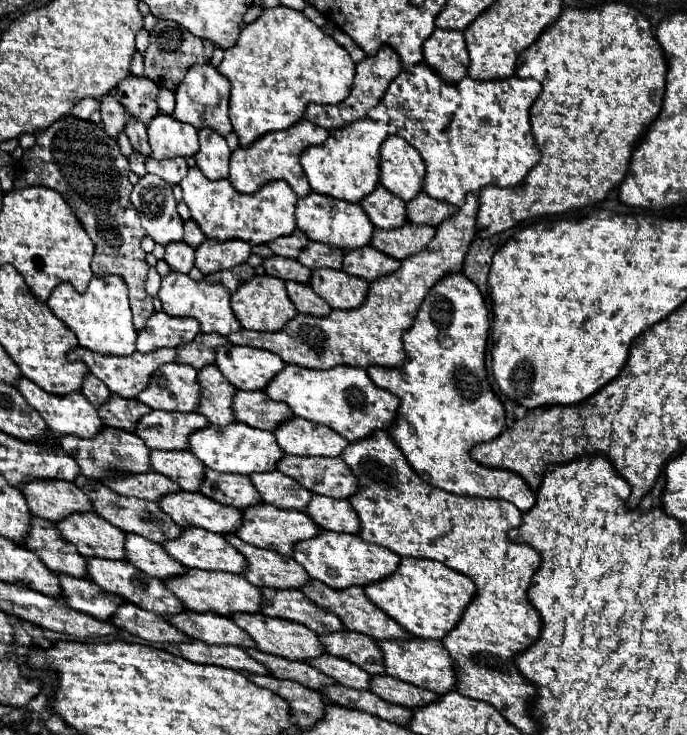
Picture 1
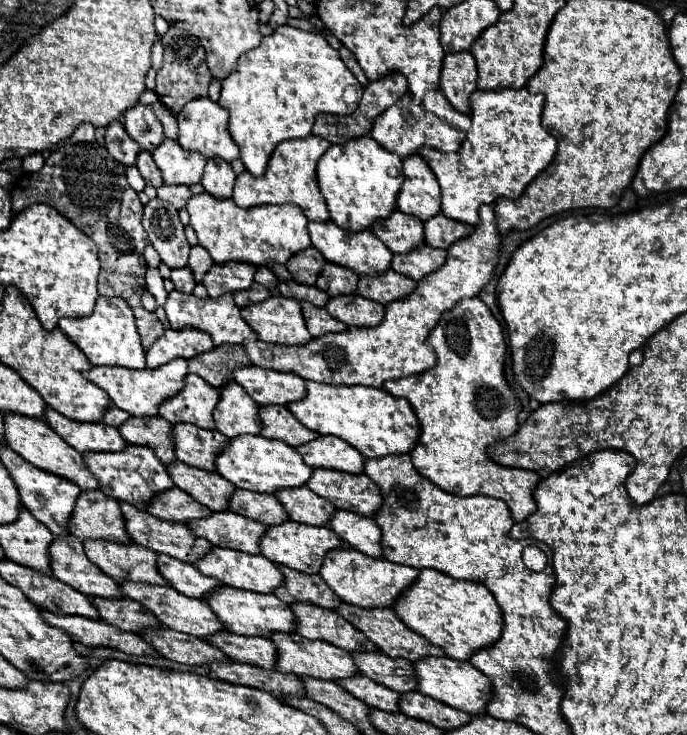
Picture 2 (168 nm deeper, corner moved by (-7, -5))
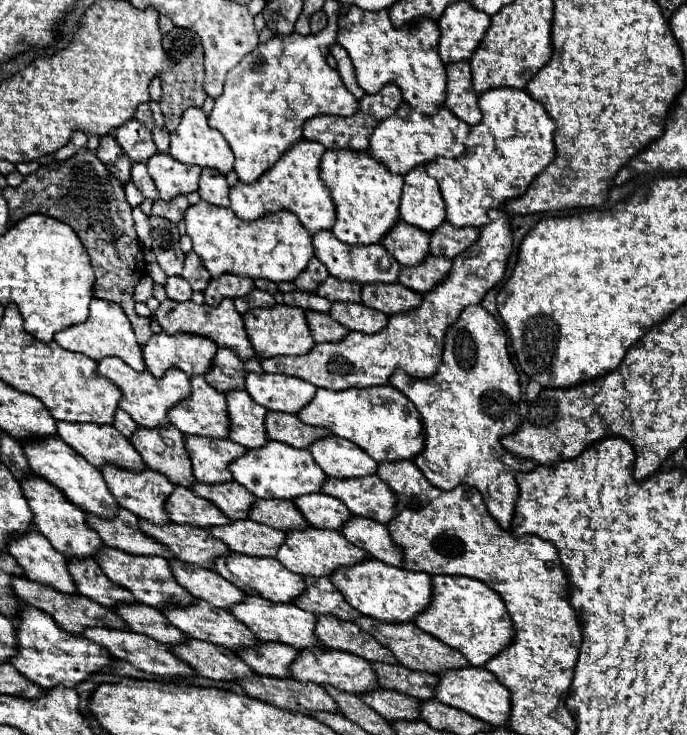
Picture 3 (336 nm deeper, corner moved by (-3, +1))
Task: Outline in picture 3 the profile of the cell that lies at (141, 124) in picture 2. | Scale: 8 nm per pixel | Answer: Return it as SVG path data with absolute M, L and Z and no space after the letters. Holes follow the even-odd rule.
M131 119L123 123L119 129L115 129L115 139L133 163L147 161L147 157L151 157L157 151L151 129L147 129L137 119Z

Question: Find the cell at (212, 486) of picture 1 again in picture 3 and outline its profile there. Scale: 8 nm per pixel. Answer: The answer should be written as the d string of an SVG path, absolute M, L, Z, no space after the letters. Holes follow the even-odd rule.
M255 499L249 519L259 521L263 525L269 525L273 529L297 529L297 527L307 527L307 521L303 515L297 511L297 507L291 501L271 501L271 499Z

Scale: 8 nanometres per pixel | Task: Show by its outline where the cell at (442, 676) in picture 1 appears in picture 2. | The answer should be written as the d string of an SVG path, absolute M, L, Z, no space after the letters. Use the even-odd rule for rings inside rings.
M425 657L423 661L413 663L417 671L419 691L433 697L453 709L465 711L469 715L483 715L487 703L491 701L491 681L475 669L469 661L455 661L451 657Z

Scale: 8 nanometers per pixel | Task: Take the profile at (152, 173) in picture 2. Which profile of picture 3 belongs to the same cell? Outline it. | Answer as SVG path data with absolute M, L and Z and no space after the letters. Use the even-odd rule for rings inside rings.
M135 163L131 169L131 181L141 189L141 193L149 199L157 199L159 191L155 189L155 181L151 179L151 175L147 173L147 165L145 163Z

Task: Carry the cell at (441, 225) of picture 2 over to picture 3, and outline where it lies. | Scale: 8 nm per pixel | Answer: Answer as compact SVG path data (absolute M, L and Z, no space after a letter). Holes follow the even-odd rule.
M443 221L435 231L431 231L431 253L439 257L457 257L463 249L473 245L479 237L477 227L455 227L449 221Z

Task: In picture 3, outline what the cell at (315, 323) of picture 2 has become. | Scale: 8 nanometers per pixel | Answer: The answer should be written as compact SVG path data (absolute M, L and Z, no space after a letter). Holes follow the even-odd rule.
M305 311L307 325L311 329L311 335L315 343L327 343L327 341L339 341L343 335L349 333L347 327L333 321L329 313L317 313L317 311Z

